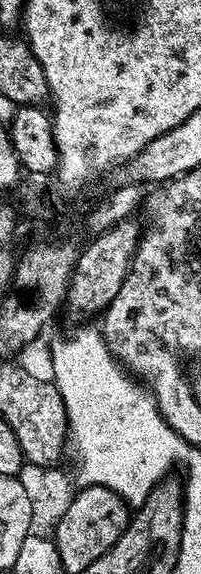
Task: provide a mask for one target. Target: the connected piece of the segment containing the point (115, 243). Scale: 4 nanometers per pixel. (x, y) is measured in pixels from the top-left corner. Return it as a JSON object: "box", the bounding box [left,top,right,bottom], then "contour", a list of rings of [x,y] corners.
{"box":[64,217,143,315],"contour":[[[133,217],[124,219],[104,231],[102,235],[92,236],[88,240],[90,243],[78,254],[64,298],[67,307],[70,307],[75,314],[91,315],[95,311],[104,312],[110,301],[119,293],[143,234],[142,224],[137,224],[135,220]]]}

